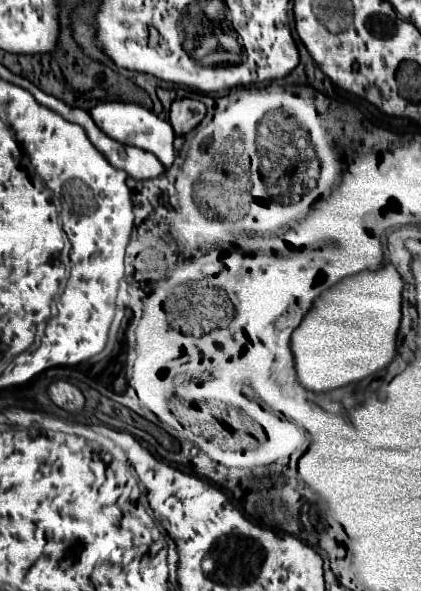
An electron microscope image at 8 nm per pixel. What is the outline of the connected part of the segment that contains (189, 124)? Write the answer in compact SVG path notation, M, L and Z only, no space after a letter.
M178 99L170 107L170 125L176 135L190 133L206 115L204 103L196 99Z

